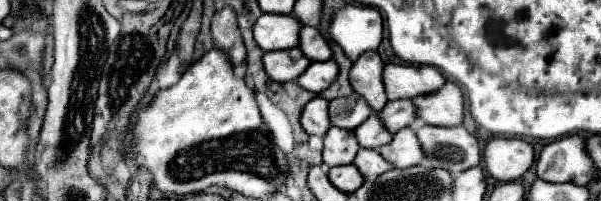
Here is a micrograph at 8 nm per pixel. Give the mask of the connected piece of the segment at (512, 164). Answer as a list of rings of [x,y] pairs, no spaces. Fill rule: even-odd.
[[[514,137],[492,139],[484,149],[484,163],[490,175],[524,175],[534,161],[530,143]]]

